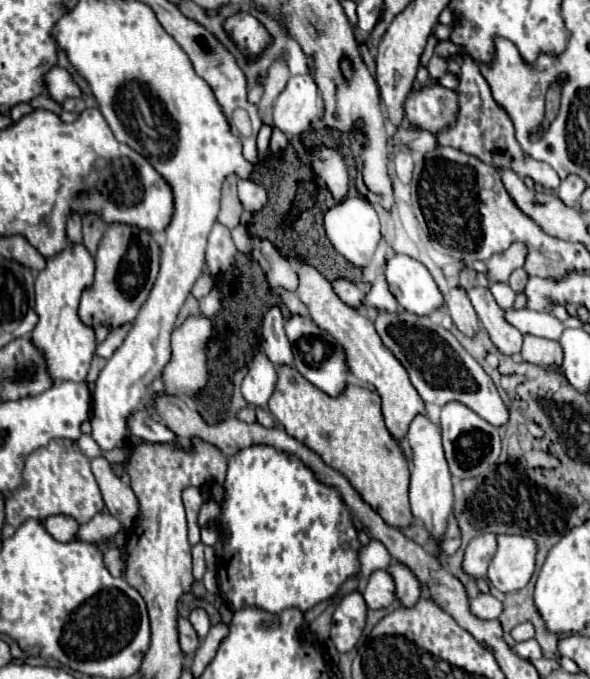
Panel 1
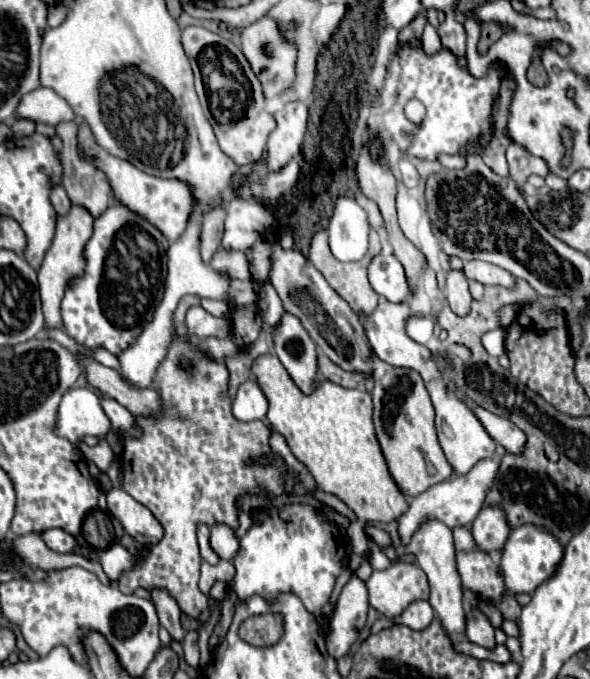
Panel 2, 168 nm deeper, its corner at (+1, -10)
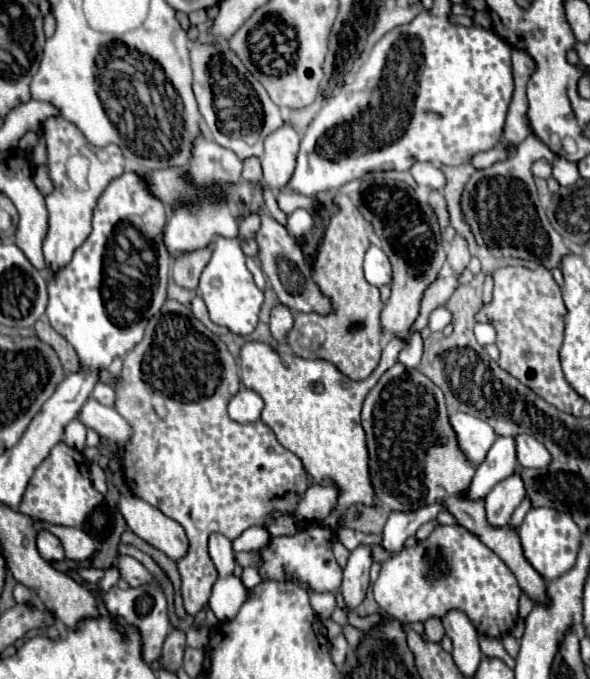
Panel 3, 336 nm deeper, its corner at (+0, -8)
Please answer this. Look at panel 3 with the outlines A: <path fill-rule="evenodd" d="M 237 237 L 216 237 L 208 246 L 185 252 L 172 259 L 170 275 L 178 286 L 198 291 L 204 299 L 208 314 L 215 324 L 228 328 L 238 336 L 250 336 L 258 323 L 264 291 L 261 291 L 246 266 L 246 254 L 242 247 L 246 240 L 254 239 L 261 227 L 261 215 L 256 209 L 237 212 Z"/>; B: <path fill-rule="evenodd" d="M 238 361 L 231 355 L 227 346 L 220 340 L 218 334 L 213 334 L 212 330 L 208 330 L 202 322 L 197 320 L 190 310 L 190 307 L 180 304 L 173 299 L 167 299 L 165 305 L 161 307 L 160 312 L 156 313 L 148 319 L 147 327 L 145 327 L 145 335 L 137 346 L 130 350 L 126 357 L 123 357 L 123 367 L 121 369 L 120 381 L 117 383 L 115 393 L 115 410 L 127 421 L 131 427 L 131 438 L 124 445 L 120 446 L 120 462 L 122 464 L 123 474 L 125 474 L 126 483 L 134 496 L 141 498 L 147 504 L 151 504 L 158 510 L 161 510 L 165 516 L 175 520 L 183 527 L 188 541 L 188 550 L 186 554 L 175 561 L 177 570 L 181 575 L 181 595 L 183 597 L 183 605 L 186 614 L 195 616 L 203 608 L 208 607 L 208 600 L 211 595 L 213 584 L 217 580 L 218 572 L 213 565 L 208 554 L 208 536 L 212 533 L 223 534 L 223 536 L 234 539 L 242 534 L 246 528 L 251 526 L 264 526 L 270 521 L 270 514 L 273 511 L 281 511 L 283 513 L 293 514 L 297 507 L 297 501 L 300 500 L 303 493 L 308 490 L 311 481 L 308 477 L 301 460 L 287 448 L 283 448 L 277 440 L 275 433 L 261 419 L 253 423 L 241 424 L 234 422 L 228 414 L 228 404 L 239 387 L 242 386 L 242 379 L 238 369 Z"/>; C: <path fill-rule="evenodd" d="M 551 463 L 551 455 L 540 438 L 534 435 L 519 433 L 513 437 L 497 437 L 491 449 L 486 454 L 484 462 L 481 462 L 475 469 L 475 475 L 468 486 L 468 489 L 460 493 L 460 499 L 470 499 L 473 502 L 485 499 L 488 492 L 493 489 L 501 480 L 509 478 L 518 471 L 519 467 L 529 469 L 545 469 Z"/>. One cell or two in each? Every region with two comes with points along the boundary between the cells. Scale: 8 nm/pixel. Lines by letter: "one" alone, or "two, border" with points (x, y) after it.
A: two, border (214, 241), (212, 253), (199, 276), (198, 290)
B: one
C: two, border (514, 438), (515, 456), (519, 466)

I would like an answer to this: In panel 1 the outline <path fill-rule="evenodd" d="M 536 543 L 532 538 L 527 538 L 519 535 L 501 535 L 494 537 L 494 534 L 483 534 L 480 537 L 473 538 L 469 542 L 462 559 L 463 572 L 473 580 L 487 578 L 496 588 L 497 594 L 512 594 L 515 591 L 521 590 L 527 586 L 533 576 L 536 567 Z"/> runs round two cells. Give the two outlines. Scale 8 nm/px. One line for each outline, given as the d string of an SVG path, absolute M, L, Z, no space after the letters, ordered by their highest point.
M483 534L469 542L462 559L463 572L473 580L485 579L495 555L497 541L494 534Z
M519 535L496 537L497 549L486 578L497 594L512 594L527 586L536 567L536 543Z

